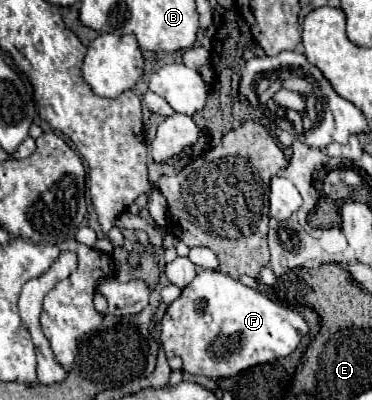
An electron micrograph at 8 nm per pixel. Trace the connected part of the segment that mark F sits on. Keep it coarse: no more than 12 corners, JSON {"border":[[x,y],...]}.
{"border":[[215,270],[161,322],[167,358],[229,378],[289,356],[297,312]]}

